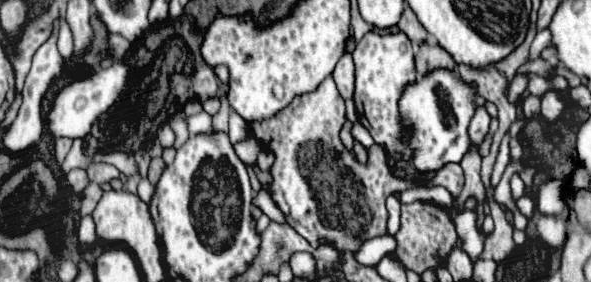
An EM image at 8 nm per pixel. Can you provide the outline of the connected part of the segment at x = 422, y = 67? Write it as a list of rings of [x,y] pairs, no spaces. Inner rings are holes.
[[[427,41],[419,47],[415,55],[415,65],[419,75],[429,75],[433,69],[457,69],[453,57],[433,41]]]

